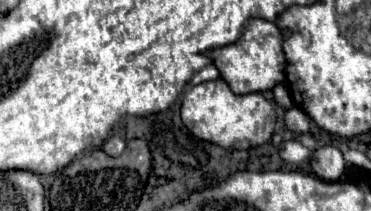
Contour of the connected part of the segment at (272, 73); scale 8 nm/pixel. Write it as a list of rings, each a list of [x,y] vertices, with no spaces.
[[[252,18],[246,24],[244,34],[230,46],[216,48],[208,52],[214,60],[214,66],[220,70],[222,78],[230,84],[234,94],[248,94],[248,92],[266,92],[272,90],[276,84],[286,82],[284,74],[284,50],[282,50],[282,30],[268,20]]]

